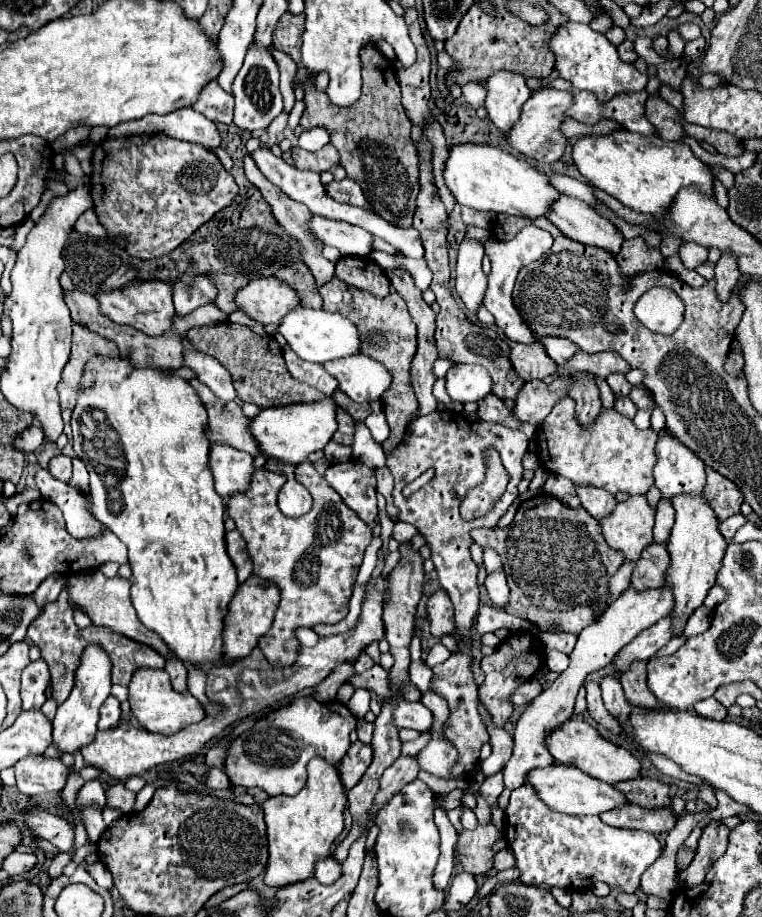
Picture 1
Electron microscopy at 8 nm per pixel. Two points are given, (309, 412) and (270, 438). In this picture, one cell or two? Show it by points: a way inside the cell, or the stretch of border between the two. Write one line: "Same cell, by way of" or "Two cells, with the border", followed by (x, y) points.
Same cell, by way of (271, 438)

